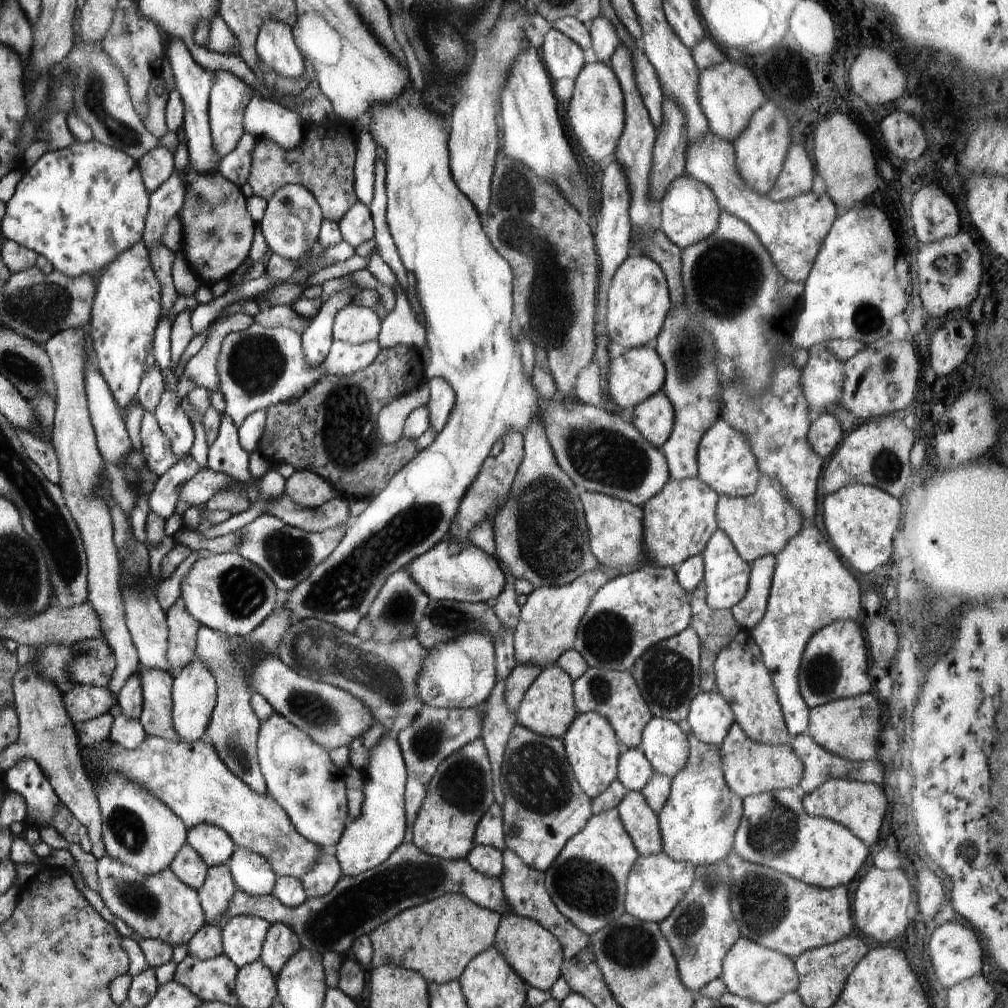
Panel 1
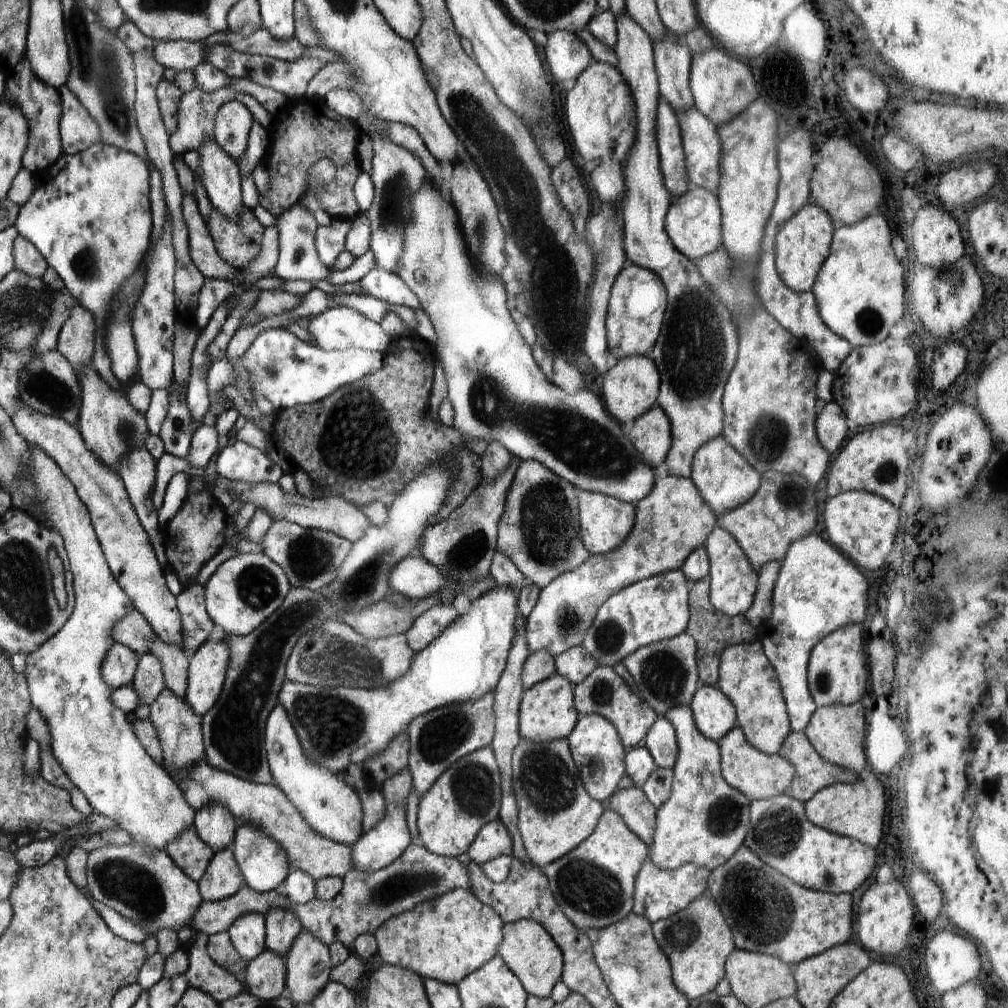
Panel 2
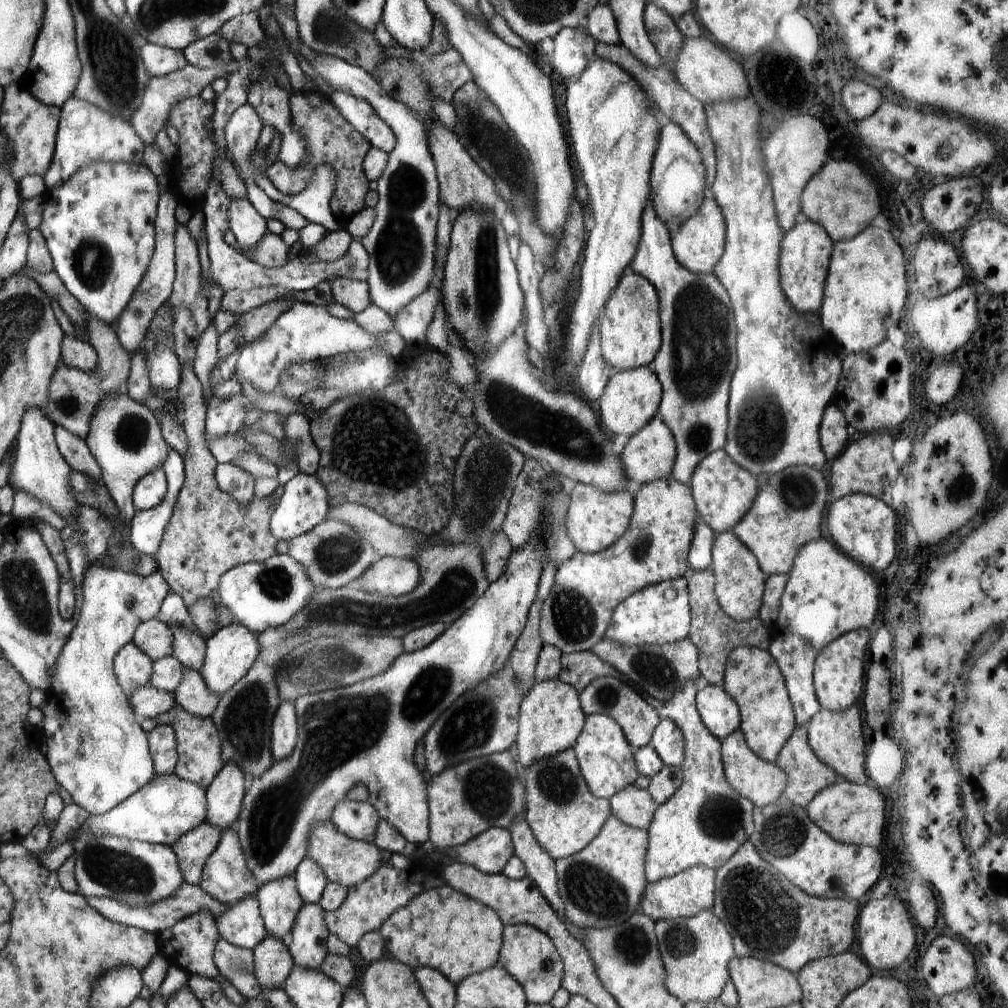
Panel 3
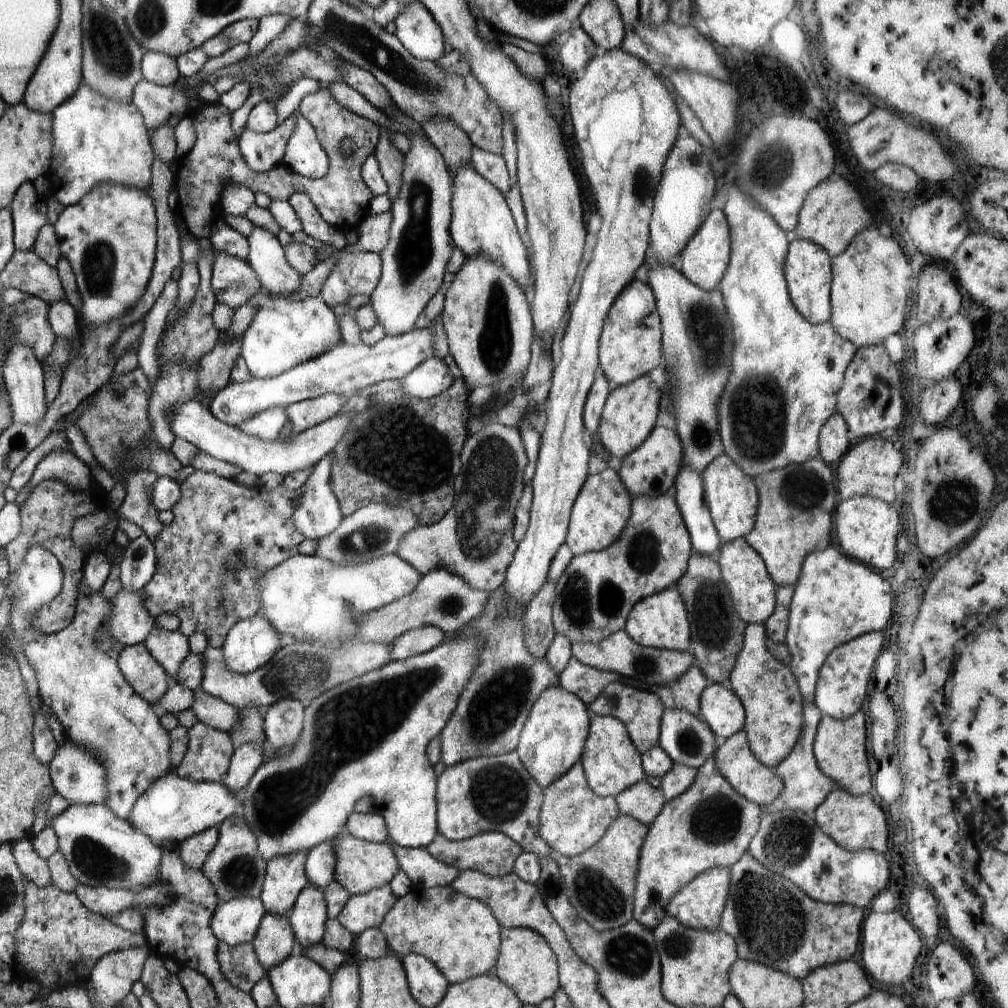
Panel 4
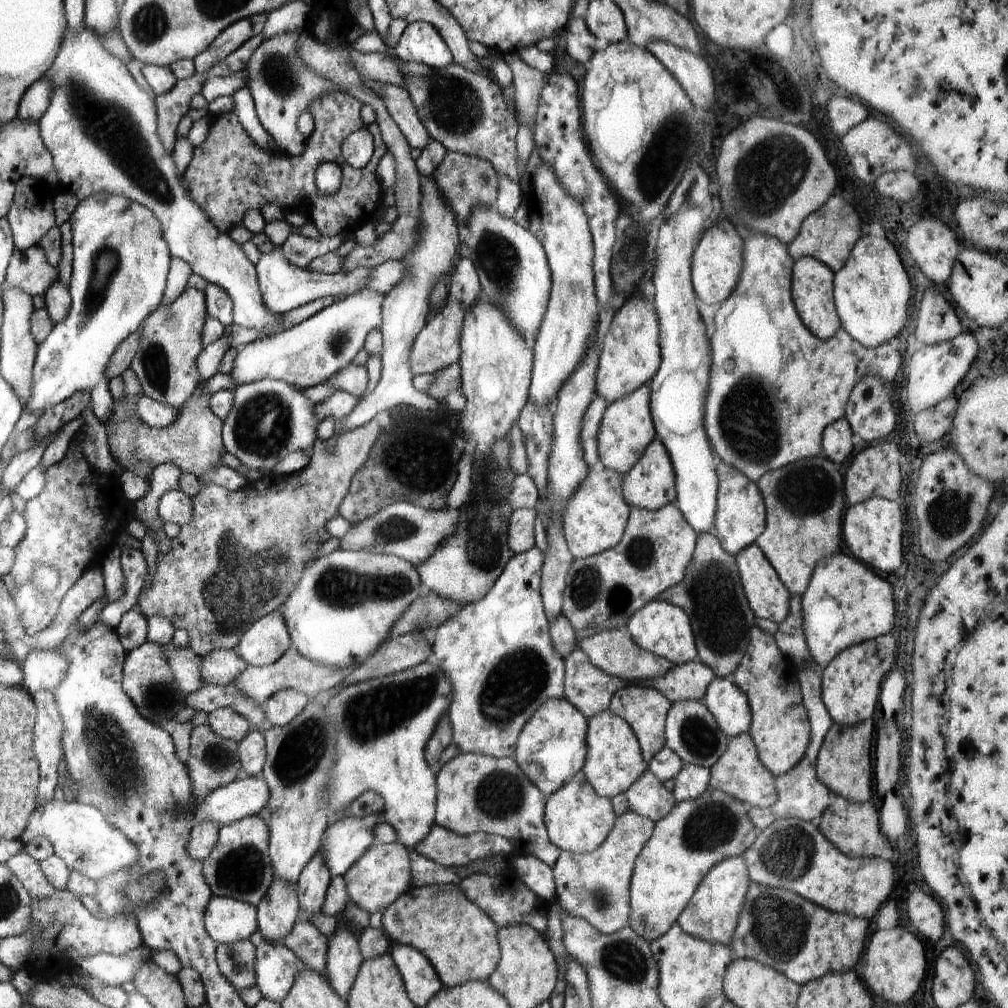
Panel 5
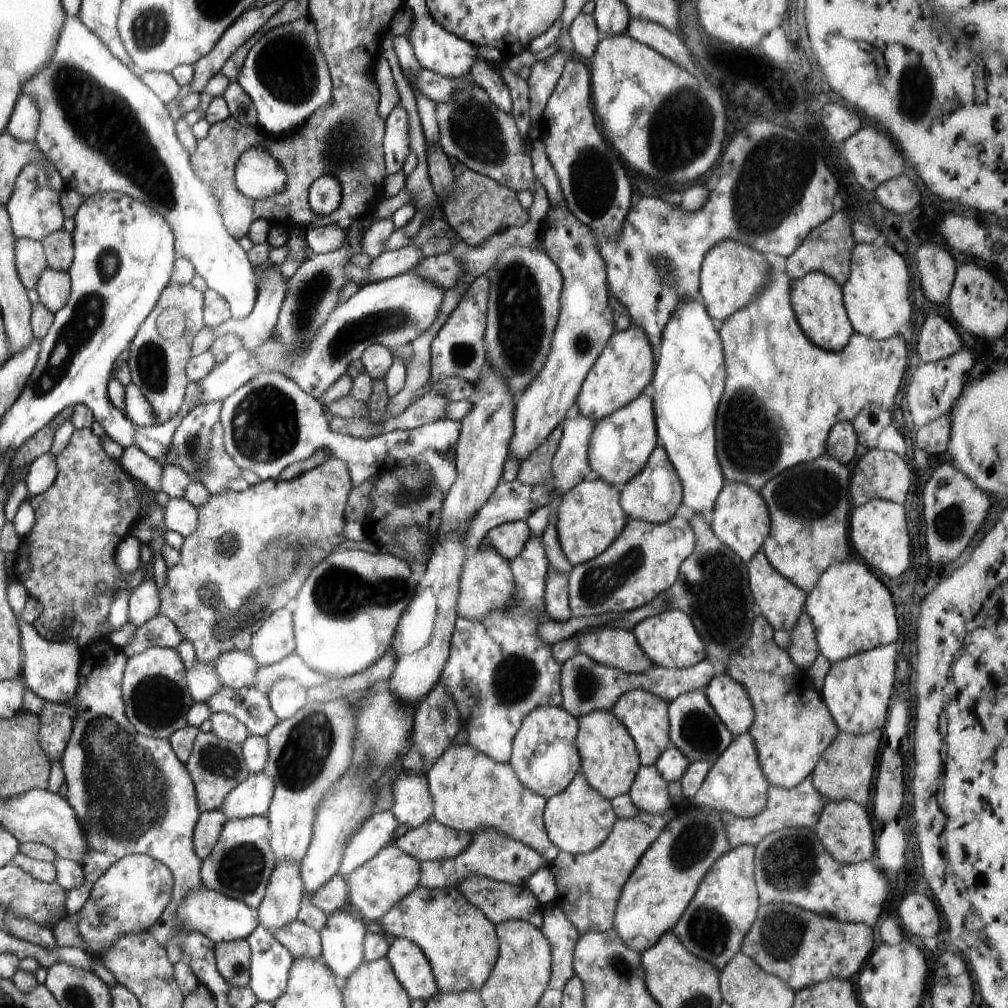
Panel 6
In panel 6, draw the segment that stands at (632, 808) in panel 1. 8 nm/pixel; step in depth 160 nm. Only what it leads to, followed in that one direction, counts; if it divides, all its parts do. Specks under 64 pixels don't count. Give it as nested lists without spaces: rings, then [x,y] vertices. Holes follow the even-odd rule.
[[[642,765],[636,774],[628,796],[637,811],[656,814],[656,816],[674,811],[678,813],[679,808],[674,806],[670,800],[668,787],[669,784],[662,779],[655,765]]]

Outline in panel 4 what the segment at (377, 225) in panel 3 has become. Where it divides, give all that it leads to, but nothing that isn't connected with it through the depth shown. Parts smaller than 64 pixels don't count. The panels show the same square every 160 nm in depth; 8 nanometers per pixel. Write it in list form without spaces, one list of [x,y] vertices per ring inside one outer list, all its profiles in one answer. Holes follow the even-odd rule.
[[[396,106],[394,109],[384,109],[384,113],[404,126],[419,130],[417,135],[407,136],[412,148],[404,154],[400,194],[392,198],[389,241],[379,254],[381,277],[370,296],[377,322],[384,327],[386,335],[395,337],[415,329],[414,324],[426,304],[444,286],[443,278],[454,246],[450,236],[454,184],[445,160],[420,126]]]

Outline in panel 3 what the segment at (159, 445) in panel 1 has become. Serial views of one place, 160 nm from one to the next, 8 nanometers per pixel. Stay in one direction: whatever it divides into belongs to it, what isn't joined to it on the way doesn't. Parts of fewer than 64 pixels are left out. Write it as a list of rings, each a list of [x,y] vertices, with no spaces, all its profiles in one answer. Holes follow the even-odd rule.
[[[218,463],[214,468],[214,480],[218,484],[218,488],[226,494],[230,494],[236,502],[240,504],[248,504],[254,500],[255,480],[252,476],[248,476],[248,472],[236,468],[234,464]]]

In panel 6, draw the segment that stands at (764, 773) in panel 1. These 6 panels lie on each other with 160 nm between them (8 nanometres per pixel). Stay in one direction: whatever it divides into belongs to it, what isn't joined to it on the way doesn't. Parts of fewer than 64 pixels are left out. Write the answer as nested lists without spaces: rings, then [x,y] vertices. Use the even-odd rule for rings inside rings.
[[[745,733],[733,738],[728,749],[711,766],[698,793],[687,803],[698,808],[708,807],[722,813],[730,812],[735,816],[754,818],[761,814],[762,810],[766,810],[768,788],[770,788],[770,784],[758,762],[758,752],[754,740],[749,733]]]

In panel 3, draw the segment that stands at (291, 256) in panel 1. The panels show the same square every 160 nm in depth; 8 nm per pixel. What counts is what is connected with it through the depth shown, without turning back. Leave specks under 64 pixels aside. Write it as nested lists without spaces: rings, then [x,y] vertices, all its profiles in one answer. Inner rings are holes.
[[[334,278],[331,284],[331,294],[334,302],[359,313],[371,304],[371,297],[367,289],[367,282],[352,280],[352,278]]]

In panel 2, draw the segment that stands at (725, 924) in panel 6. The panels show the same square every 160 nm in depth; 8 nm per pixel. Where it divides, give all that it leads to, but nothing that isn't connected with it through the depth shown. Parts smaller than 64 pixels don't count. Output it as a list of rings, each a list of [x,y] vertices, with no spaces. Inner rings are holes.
[[[650,857],[644,859],[642,868],[635,880],[633,910],[637,915],[646,917],[651,923],[676,915],[697,898],[707,894],[707,880],[711,871],[695,864],[686,863],[672,870],[658,868]]]

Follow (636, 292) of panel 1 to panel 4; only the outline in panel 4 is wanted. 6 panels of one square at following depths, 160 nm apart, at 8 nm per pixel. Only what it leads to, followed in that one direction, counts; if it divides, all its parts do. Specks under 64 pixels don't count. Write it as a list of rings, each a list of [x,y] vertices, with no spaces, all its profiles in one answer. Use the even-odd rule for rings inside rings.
[[[632,279],[608,311],[599,338],[599,367],[616,387],[648,375],[663,360],[661,322],[651,286]]]

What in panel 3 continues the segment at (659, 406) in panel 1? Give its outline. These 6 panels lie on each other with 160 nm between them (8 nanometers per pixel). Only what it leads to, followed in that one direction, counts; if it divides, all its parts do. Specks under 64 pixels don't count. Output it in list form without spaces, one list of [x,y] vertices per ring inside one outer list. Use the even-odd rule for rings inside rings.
[[[656,416],[642,430],[638,430],[637,434],[630,437],[620,458],[622,458],[622,464],[624,464],[624,471],[628,479],[630,478],[630,480],[634,480],[640,485],[650,484],[650,482],[662,480],[662,478],[669,478],[672,475],[674,460],[676,460],[676,446],[672,432]]]

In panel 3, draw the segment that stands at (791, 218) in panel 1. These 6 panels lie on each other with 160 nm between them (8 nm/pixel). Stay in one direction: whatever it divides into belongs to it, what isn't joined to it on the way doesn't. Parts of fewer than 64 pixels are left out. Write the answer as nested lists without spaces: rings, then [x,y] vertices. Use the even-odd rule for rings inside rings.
[[[597,41],[595,43],[596,57],[604,58],[604,60],[608,60],[608,62],[620,66],[622,70],[626,70],[626,72],[638,82],[641,90],[647,95],[650,95],[651,98],[654,98],[658,110],[662,110],[666,118],[669,118],[671,122],[674,122],[674,124],[677,124],[682,128],[686,137],[694,144],[694,146],[696,146],[698,154],[700,154],[702,166],[704,166],[704,172],[706,172],[706,192],[711,190],[716,174],[716,154],[715,146],[709,133],[703,103],[693,98],[675,80],[675,78],[670,76],[670,73],[664,68],[664,66],[660,65],[656,66],[656,68],[648,68],[648,66],[644,66],[642,63],[638,62],[621,43],[614,45],[603,44],[602,42]],[[801,218],[789,232],[783,234],[779,254],[780,285],[799,315],[819,313],[832,249],[833,242],[824,228],[809,219]]]

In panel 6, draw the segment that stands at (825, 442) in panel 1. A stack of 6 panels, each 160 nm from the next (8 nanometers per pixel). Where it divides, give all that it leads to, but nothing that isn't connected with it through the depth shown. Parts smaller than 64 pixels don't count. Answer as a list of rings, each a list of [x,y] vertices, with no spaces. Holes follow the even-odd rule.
[[[842,421],[832,427],[827,439],[827,451],[831,458],[847,465],[856,454],[856,446],[857,434],[851,422]]]

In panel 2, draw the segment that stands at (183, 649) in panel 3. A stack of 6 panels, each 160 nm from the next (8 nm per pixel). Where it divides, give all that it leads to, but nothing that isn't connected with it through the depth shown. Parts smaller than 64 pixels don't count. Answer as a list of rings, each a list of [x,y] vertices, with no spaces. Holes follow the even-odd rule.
[[[21,401],[12,420],[16,430],[29,444],[36,444],[46,451],[46,454],[57,462],[66,478],[73,483],[81,502],[92,516],[93,528],[101,542],[101,550],[108,560],[109,567],[112,568],[117,582],[133,600],[135,610],[142,614],[153,632],[166,644],[176,644],[182,649],[182,620],[176,597],[167,588],[164,571],[156,560],[148,534],[140,525],[118,474],[86,448],[77,426],[70,425],[57,416],[42,414]]]

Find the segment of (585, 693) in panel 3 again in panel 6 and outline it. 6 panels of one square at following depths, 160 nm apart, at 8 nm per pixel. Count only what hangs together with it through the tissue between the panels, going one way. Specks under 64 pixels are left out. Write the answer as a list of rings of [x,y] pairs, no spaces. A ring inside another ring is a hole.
[[[633,689],[621,694],[621,698],[618,698],[612,708],[611,712],[622,722],[622,725],[628,730],[628,734],[632,736],[639,755],[639,762],[643,766],[656,765],[662,752],[671,746],[667,736],[669,731],[667,706],[668,704],[662,698],[658,698],[656,694],[650,694],[646,690]]]

